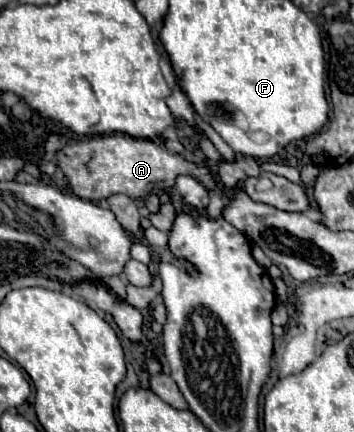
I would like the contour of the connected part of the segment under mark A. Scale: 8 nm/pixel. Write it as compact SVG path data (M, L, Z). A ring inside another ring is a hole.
M111 134L111 136L97 136L97 138L85 138L77 140L73 144L65 146L65 154L57 154L57 164L65 172L69 186L75 196L99 202L105 200L113 194L127 194L129 198L147 198L153 190L159 190L163 184L163 190L173 188L175 178L185 174L197 178L211 196L211 202L215 200L217 194L217 180L211 176L211 170L207 166L193 164L185 160L181 154L171 154L165 148L153 144L151 140L141 140L141 138L131 138L127 134ZM95 146L99 146L99 154L95 152ZM117 152L121 152L121 162Z

